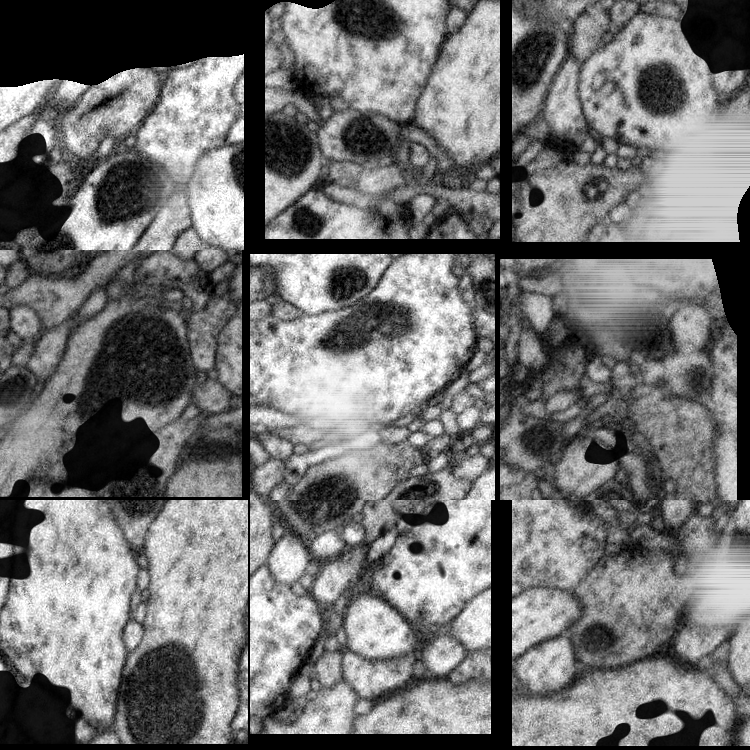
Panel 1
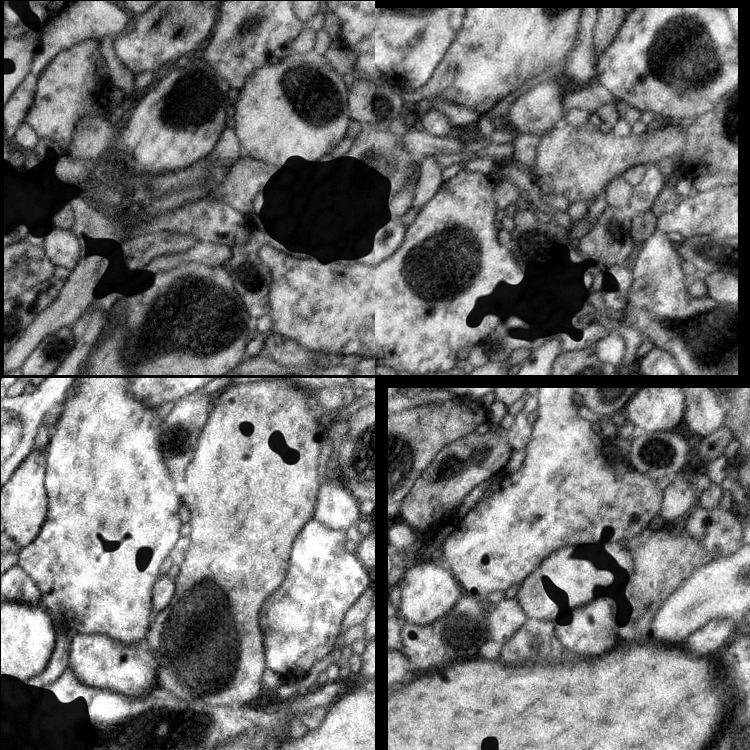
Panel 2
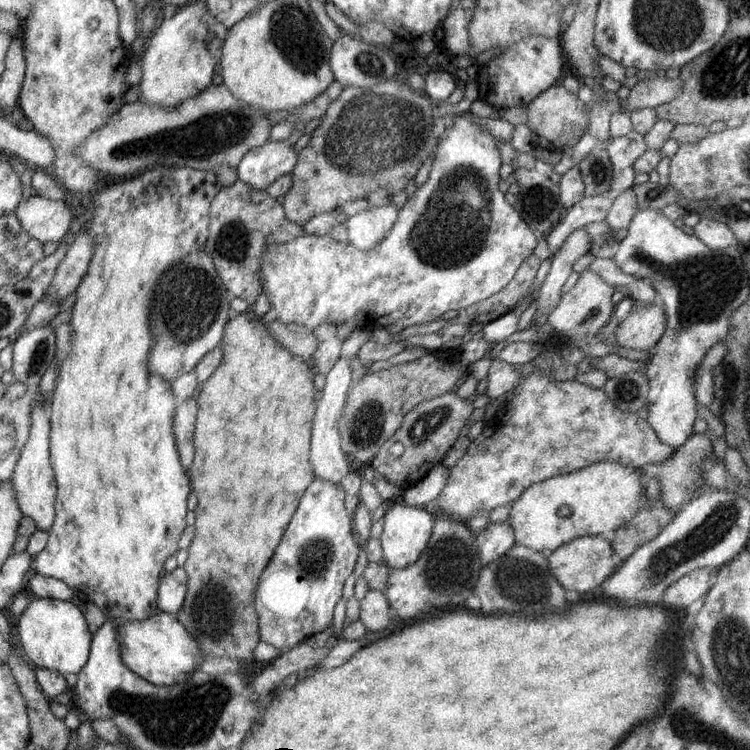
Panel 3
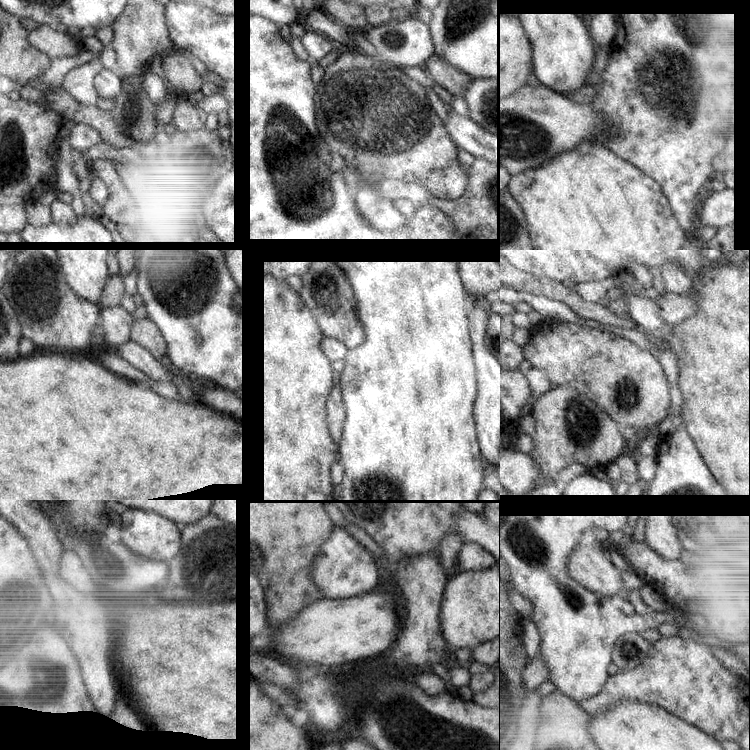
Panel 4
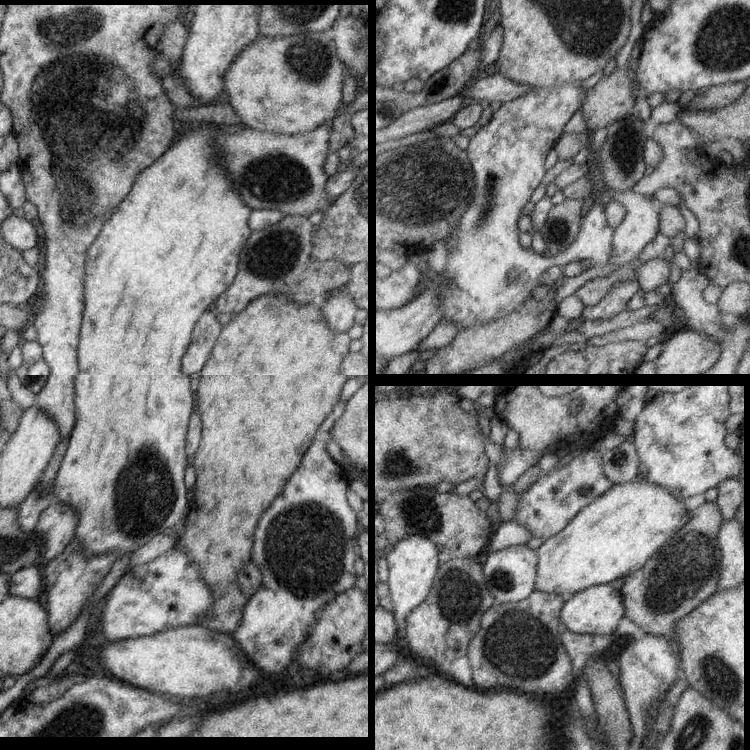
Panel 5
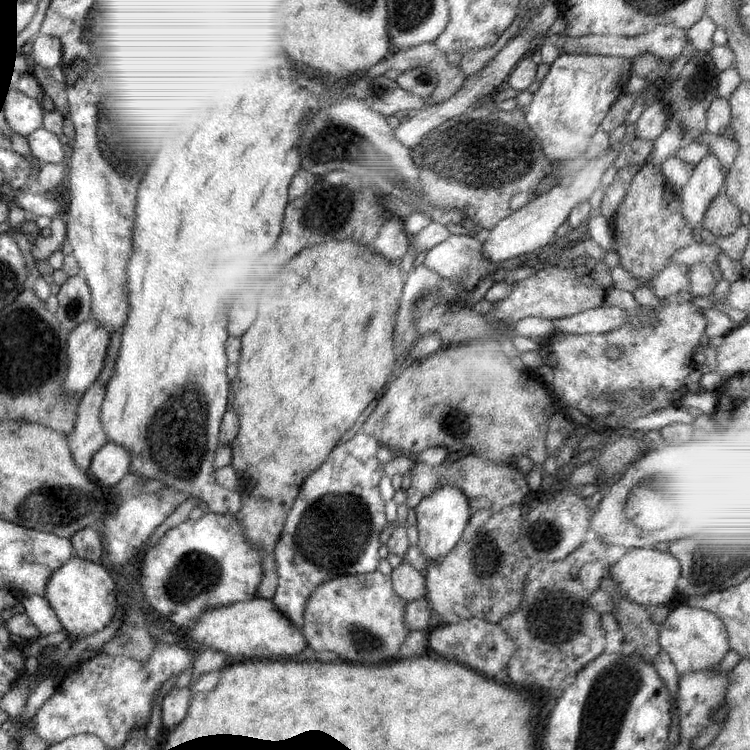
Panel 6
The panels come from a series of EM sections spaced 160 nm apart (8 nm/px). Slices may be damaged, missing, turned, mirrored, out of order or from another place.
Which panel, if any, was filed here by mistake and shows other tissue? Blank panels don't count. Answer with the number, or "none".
none

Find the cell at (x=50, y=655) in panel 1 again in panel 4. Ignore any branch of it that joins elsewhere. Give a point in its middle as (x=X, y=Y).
(x=412, y=471)

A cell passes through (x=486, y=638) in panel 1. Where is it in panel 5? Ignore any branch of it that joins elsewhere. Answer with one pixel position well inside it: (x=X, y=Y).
(x=616, y=535)

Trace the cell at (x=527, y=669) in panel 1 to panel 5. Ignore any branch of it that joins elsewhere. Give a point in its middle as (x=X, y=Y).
(x=597, y=611)

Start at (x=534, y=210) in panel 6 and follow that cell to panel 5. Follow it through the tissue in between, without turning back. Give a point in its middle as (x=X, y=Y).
(x=392, y=332)

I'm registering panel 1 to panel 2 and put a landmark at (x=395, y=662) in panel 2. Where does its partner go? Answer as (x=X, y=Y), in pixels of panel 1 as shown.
(x=345, y=687)

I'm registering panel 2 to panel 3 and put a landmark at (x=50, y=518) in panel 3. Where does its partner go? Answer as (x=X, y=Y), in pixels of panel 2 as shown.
(x=38, y=518)

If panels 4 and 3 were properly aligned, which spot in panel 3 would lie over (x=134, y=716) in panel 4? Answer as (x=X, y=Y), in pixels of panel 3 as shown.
(x=612, y=742)

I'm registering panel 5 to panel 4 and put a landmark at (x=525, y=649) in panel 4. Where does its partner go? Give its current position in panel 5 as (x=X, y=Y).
(x=728, y=455)

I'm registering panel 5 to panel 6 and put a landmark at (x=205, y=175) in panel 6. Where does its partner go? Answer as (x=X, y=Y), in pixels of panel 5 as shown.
(x=163, y=233)

